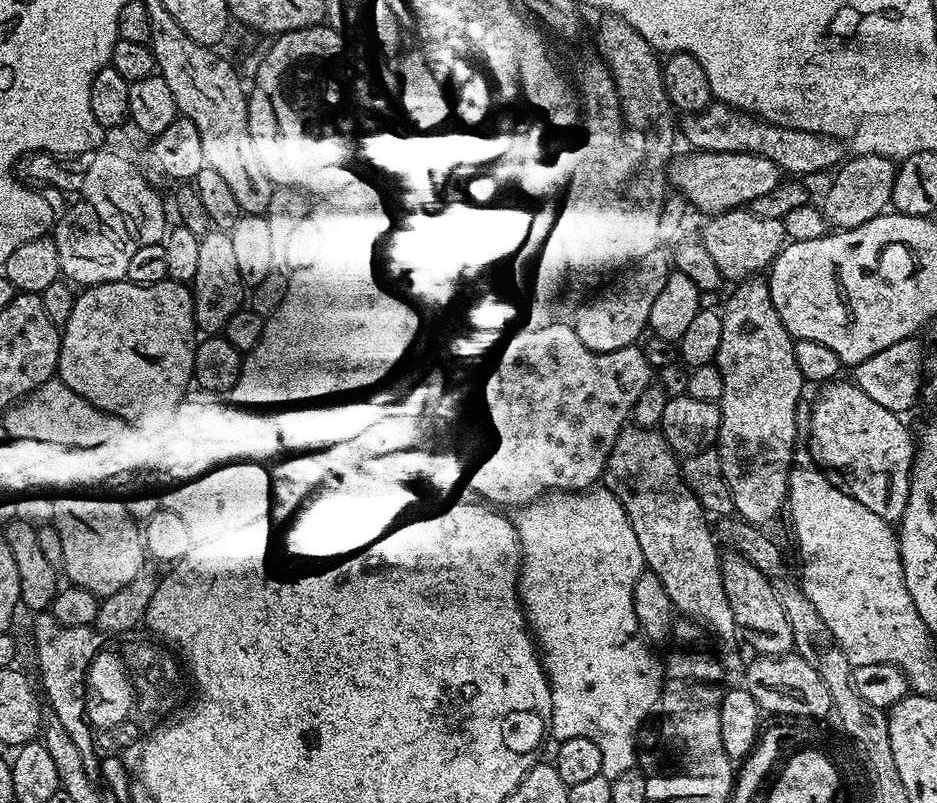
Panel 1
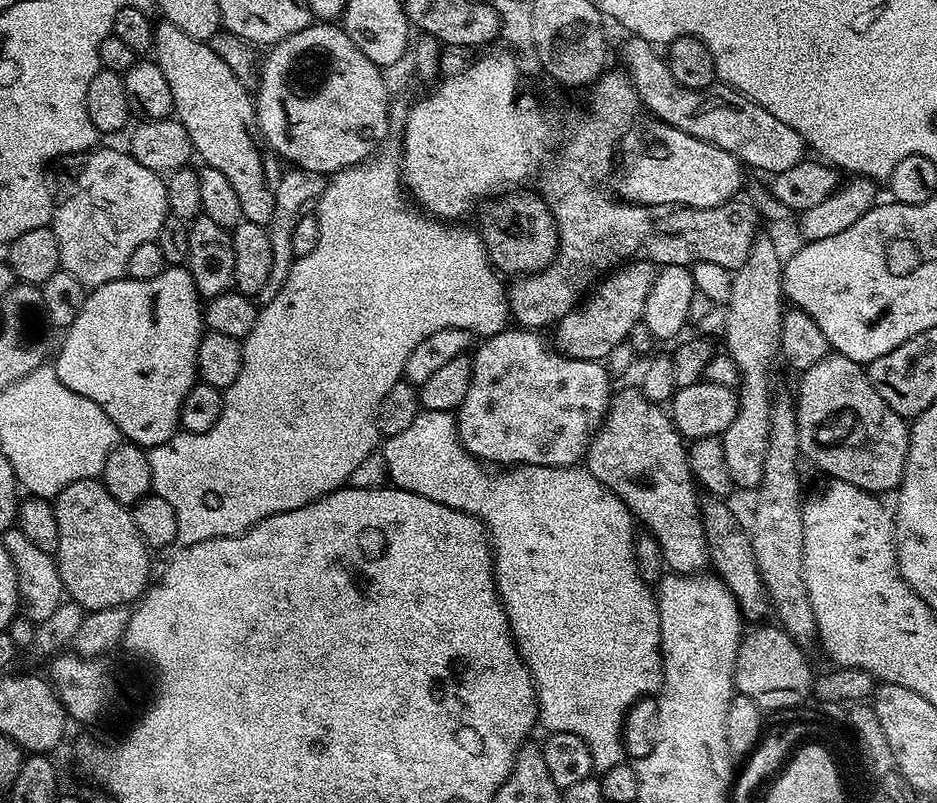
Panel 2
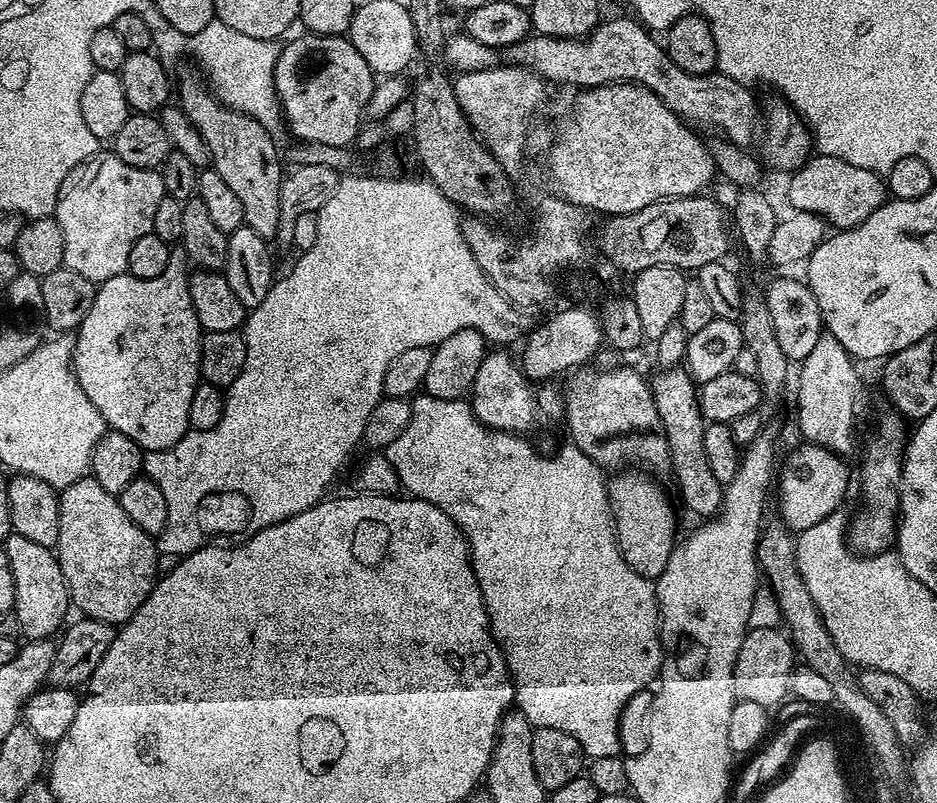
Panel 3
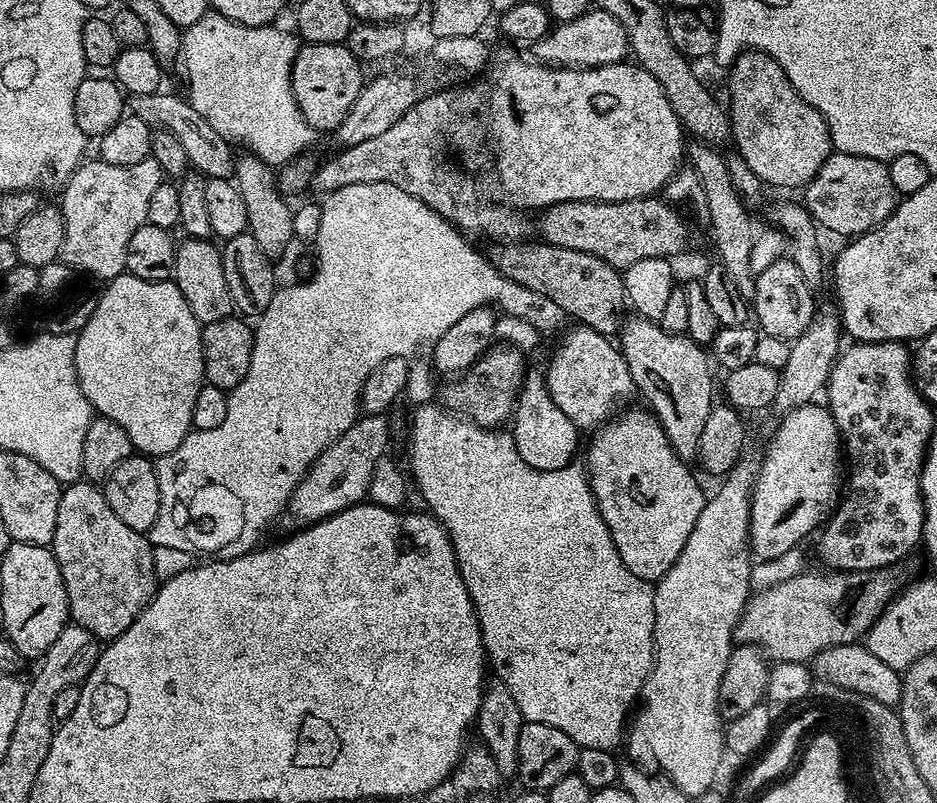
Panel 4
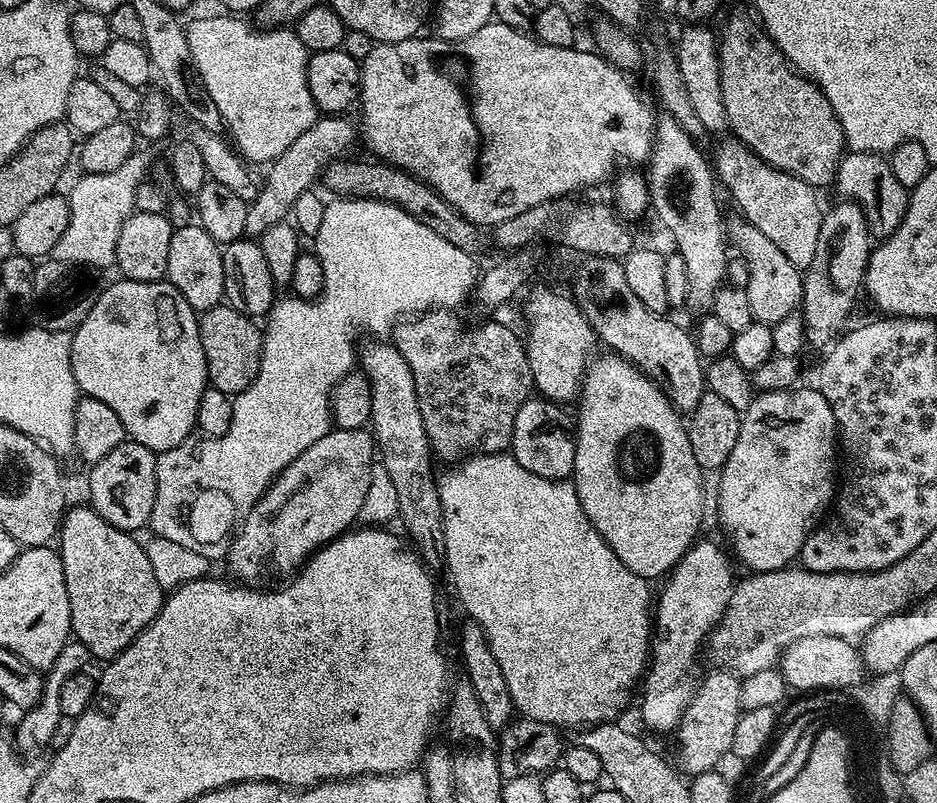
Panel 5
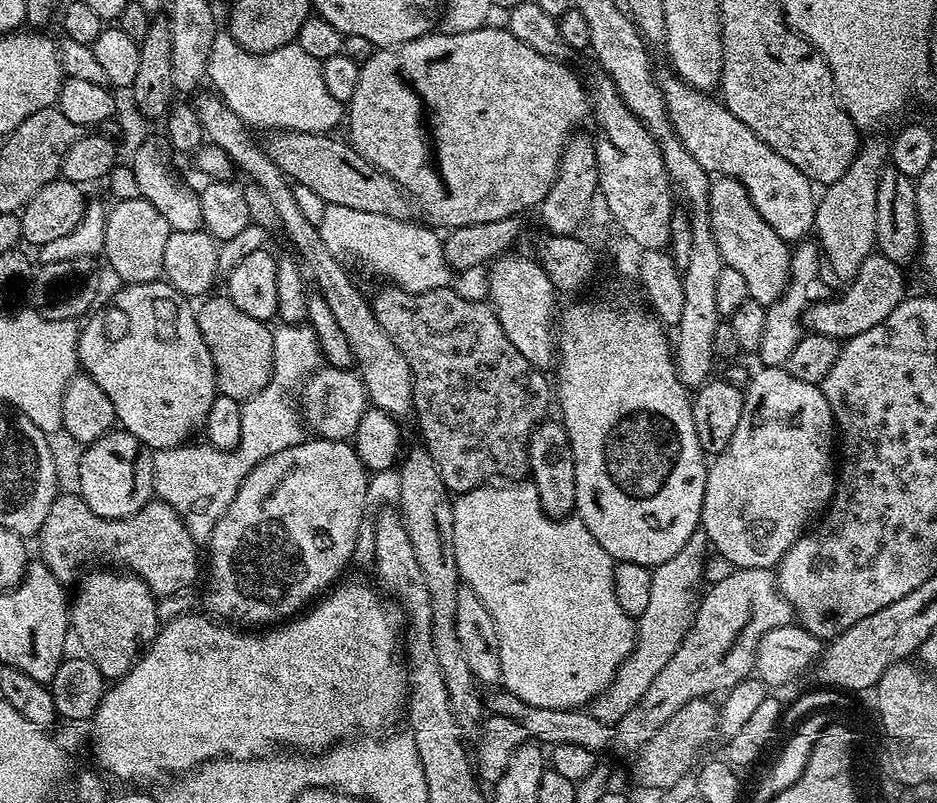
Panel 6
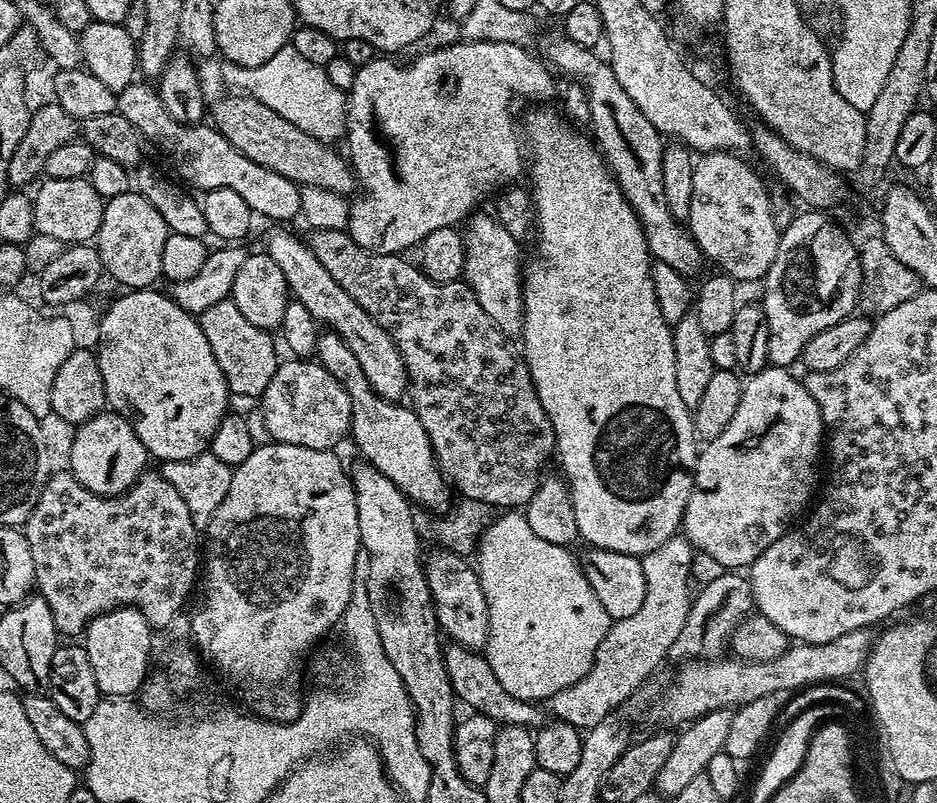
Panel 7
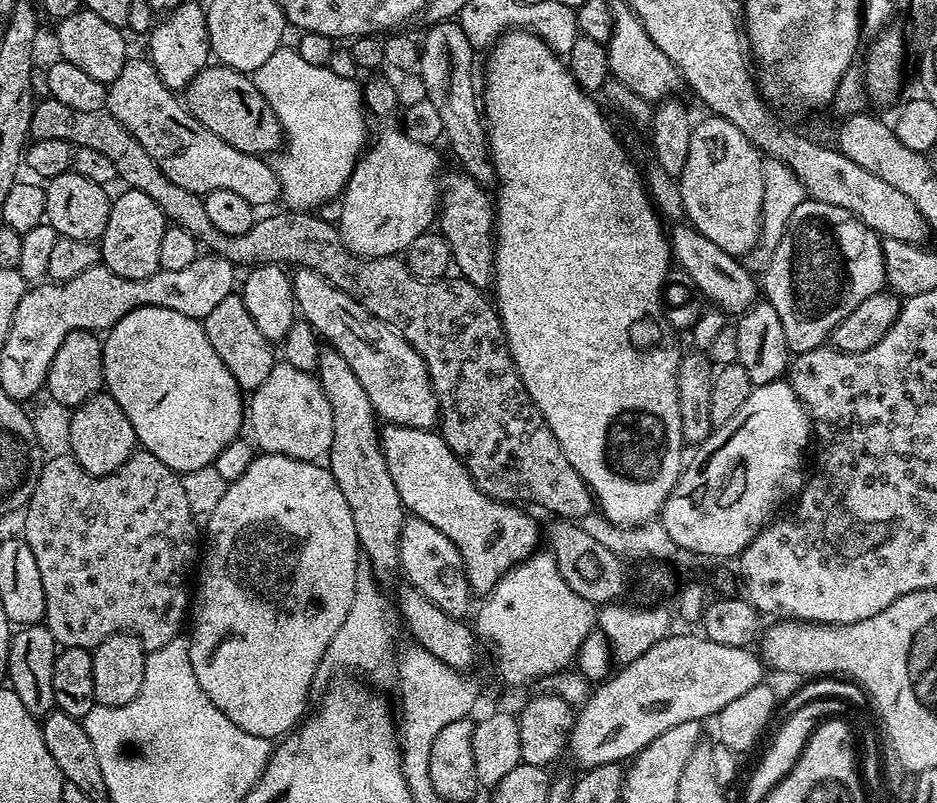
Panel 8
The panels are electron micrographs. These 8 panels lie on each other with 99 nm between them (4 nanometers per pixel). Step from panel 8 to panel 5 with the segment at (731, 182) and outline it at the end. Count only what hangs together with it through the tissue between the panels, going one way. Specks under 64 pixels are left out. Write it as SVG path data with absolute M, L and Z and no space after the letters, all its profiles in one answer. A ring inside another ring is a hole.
M743 218L729 219L726 224L726 236L731 247L744 256L749 264L749 282L747 285L750 298L750 310L753 321L769 326L782 322L782 318L793 315L801 307L804 295L802 286L804 277L801 269L796 268L786 255L782 254L770 242L761 230L756 229L750 221Z

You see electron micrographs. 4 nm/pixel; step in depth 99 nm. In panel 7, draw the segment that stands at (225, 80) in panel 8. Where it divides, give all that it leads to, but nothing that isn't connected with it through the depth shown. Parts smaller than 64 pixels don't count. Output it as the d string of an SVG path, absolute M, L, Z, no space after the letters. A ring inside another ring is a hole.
M247 94L232 95L236 96L224 96L213 108L211 105L210 120L212 116L211 123L216 131L223 134L226 142L230 142L230 146L234 146L234 150L246 154L246 158L250 158L250 162L258 162L258 166L266 166L266 170L274 170L274 174L282 174L282 178L290 178L298 185L325 188L342 198L351 197L357 191L358 181L356 173L352 171L351 163L341 153L340 157L332 149L335 147L331 143L306 134L306 130L298 130L298 126L294 126L294 122L286 122L286 118L282 118L282 114L270 110L270 106L266 106L258 98Z

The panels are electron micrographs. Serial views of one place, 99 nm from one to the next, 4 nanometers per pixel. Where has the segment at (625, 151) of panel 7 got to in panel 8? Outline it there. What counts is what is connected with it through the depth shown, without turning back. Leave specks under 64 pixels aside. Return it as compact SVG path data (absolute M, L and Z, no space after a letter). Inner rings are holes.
M676 222L670 228L672 259L685 272L687 279L709 305L715 306L725 314L739 314L752 307L758 300L758 280L743 268L735 256L726 254L719 246L714 246L706 234L693 228L687 222Z

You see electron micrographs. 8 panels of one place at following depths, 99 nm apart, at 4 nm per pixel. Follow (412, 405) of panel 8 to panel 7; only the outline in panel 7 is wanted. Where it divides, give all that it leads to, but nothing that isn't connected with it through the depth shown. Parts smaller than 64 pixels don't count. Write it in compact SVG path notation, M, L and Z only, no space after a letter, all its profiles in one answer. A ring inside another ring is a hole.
M274 226L266 236L264 250L274 262L281 267L286 277L288 291L291 297L302 302L302 306L310 311L317 323L323 324L327 329L338 333L346 341L350 350L354 351L355 358L359 362L360 369L366 374L367 381L372 389L384 400L399 401L403 393L407 393L409 382L408 372L405 370L404 360L401 358L396 344L380 326L376 320L368 314L349 294L342 290L342 286L334 281L327 273L322 262L315 258L307 243L294 234L288 232L287 227Z

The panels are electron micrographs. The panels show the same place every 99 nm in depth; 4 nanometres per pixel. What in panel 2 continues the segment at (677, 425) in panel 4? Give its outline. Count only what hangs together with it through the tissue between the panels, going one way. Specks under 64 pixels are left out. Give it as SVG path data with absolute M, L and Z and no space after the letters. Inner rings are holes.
M708 496L700 506L704 537L710 553L710 564L720 580L728 587L730 594L734 594L740 607L740 615L744 617L745 621L760 622L763 621L760 619L766 614L769 615L770 612L768 588L760 577L749 529L745 525L744 528L740 525L739 518L732 513L732 508L728 503L727 499Z

